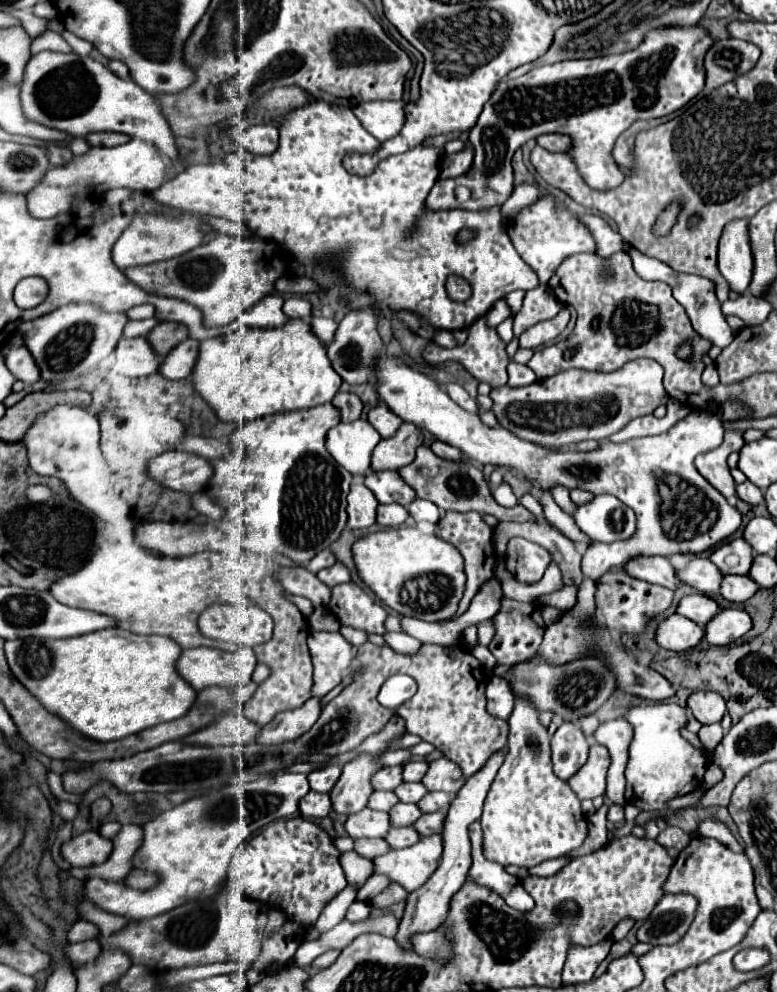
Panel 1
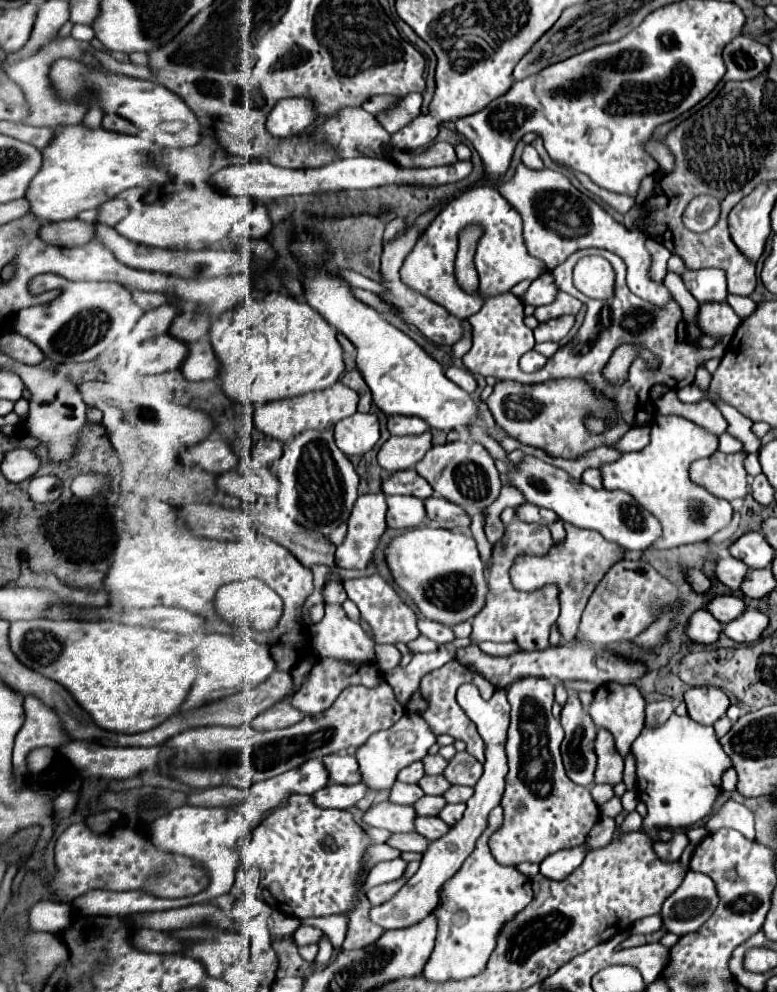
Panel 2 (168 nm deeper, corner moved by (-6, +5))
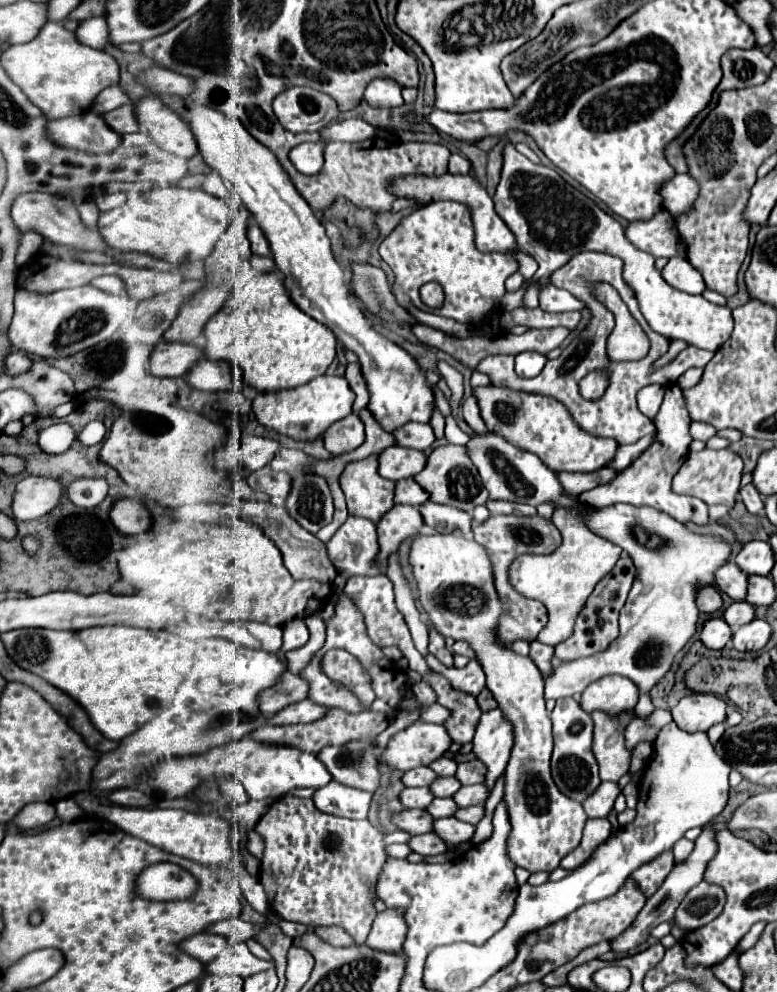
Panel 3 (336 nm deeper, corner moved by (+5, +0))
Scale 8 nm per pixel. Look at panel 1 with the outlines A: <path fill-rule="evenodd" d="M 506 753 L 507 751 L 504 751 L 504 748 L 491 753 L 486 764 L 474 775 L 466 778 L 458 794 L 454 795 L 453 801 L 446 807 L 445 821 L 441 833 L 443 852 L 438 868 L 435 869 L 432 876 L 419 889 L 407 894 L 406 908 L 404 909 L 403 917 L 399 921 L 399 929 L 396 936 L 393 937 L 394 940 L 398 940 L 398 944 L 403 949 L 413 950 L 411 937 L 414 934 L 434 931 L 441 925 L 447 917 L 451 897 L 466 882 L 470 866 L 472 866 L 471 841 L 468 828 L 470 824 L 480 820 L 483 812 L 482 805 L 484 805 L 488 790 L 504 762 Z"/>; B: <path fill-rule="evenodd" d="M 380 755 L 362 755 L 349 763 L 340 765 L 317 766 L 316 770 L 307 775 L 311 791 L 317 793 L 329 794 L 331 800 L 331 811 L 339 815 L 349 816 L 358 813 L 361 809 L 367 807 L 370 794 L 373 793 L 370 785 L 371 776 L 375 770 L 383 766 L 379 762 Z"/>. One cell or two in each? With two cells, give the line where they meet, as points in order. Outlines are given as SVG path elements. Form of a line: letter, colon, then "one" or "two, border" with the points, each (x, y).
A: one
B: two, border (342, 766), (341, 773), (328, 791), (329, 793)

